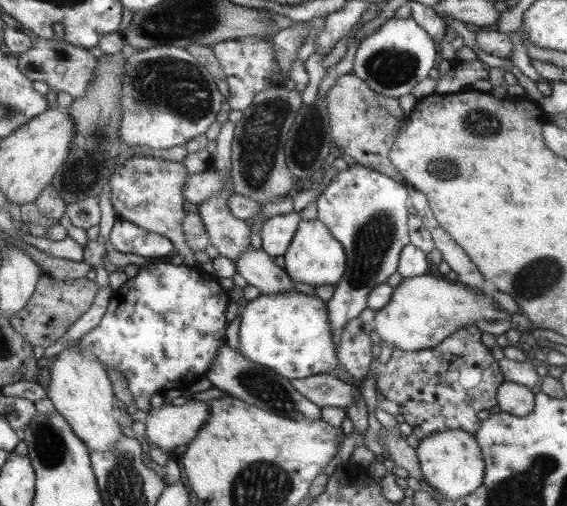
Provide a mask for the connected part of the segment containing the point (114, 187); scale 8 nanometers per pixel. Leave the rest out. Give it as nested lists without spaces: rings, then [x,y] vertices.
[[[157,155],[133,156],[123,162],[123,167],[116,167],[108,179],[110,202],[117,217],[133,223],[133,225],[146,232],[156,233],[166,237],[174,247],[173,253],[177,253],[183,258],[182,263],[185,266],[198,267],[199,263],[195,261],[193,251],[187,247],[183,237],[183,229],[181,229],[183,216],[185,216],[185,211],[183,211],[183,184],[185,184],[185,178],[187,176],[189,176],[189,173],[183,167],[182,162],[165,160]]]

